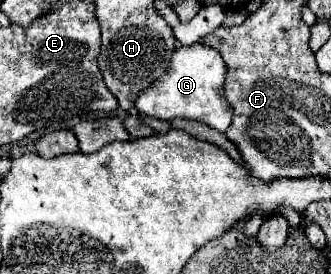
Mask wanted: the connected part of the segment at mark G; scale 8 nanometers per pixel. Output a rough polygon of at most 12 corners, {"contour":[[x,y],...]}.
{"contour":[[201,43],[179,47],[137,95],[139,115],[197,119],[225,133],[227,67]]}

